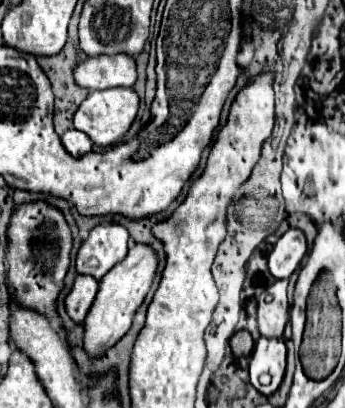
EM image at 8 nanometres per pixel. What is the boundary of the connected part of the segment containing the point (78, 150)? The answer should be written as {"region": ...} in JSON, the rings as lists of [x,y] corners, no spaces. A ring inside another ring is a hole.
{"region":[[[68,130],[60,136],[60,140],[62,140],[62,146],[66,148],[66,152],[72,154],[74,158],[80,158],[92,150],[90,138],[80,130]]]}

